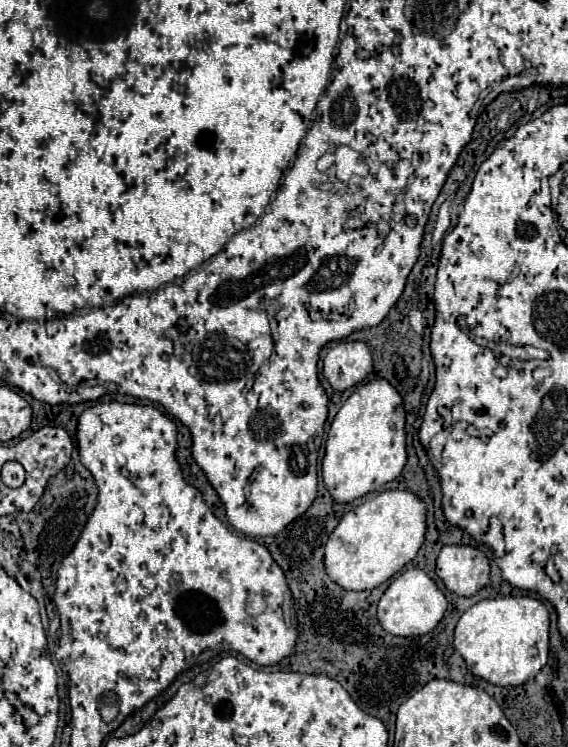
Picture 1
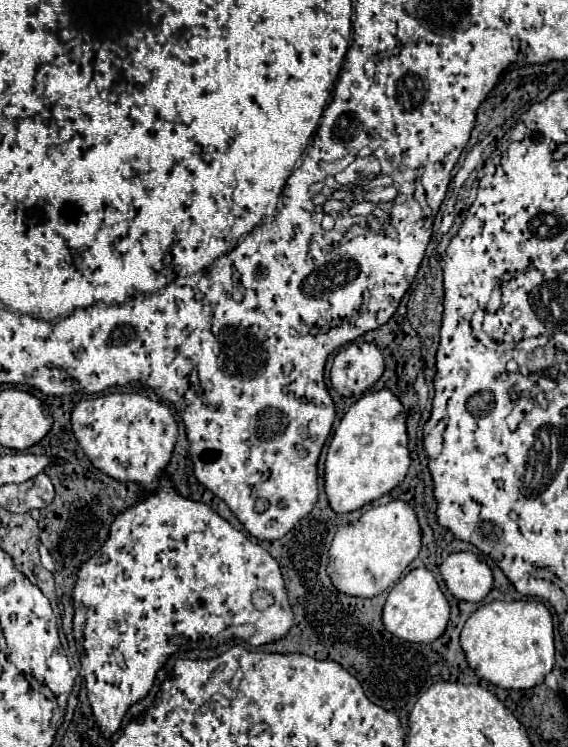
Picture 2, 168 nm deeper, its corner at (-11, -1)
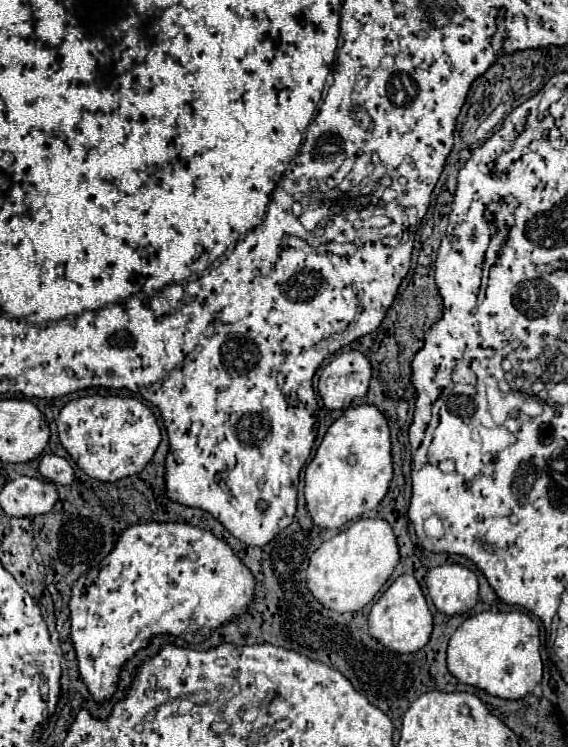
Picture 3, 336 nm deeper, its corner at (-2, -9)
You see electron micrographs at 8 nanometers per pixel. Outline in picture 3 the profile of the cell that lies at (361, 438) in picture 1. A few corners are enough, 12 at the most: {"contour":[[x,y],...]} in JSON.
{"contour":[[346,409],[306,469],[312,521],[372,511],[392,481],[388,423]]}

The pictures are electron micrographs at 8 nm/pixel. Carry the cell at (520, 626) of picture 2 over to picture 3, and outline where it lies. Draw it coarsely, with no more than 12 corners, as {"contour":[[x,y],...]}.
{"contour":[[522,611],[476,613],[448,669],[494,697],[542,681],[540,629]]}

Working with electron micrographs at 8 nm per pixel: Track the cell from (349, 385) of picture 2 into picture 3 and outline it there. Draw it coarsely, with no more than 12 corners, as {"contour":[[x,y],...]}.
{"contour":[[344,351],[322,367],[318,391],[328,409],[366,395],[372,365]]}

